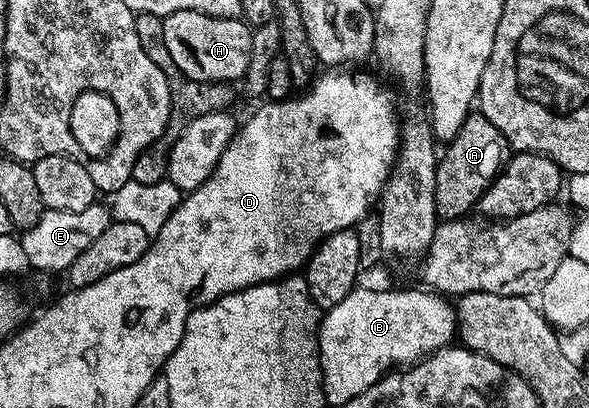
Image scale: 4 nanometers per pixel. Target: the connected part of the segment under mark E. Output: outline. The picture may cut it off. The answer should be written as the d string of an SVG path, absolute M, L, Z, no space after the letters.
M95 202L88 206L88 210L76 210L75 212L65 212L64 210L46 210L43 211L40 222L36 226L25 229L21 233L20 243L24 250L24 258L31 269L39 268L39 273L58 274L65 273L66 269L76 262L79 254L84 254L104 230L112 223L111 209L102 202Z

